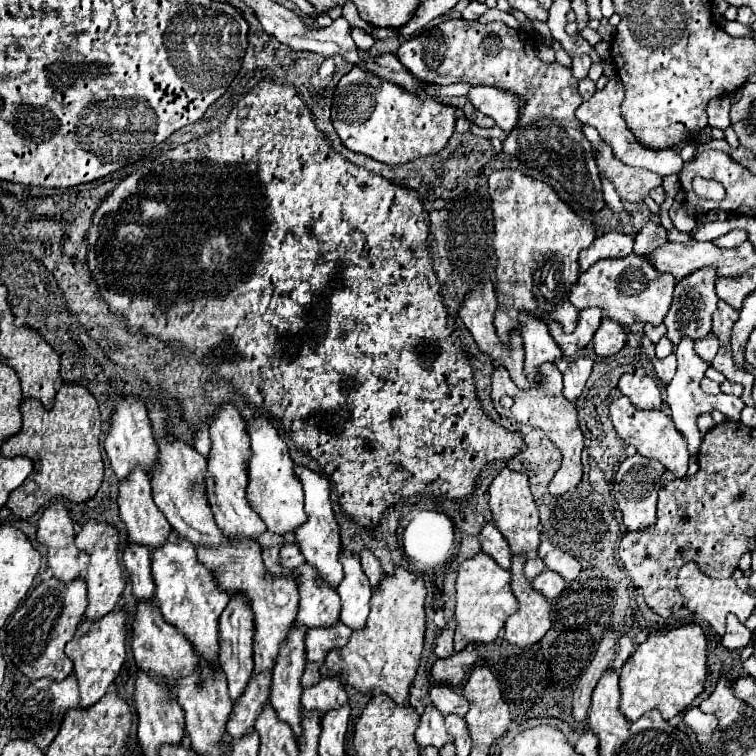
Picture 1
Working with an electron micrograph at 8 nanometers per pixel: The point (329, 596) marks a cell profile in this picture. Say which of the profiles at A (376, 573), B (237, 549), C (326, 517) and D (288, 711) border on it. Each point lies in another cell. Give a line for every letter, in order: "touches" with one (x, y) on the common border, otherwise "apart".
A: apart
B: touches (298, 604)
C: touches (319, 576)
D: touches (300, 627)

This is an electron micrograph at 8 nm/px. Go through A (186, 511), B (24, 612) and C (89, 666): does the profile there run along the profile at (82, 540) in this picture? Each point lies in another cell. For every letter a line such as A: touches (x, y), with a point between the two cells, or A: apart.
A: apart
B: touches (86, 595)
C: touches (100, 617)

